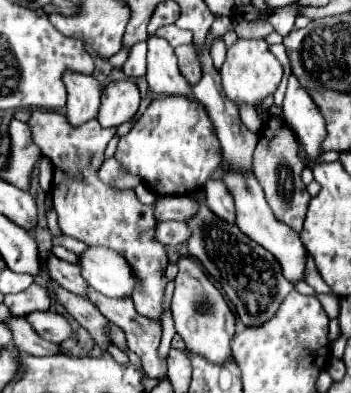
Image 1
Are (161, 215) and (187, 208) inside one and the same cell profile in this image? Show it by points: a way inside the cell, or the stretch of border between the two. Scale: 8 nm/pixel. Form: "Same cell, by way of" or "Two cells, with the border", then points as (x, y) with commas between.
Same cell, by way of (172, 205)

